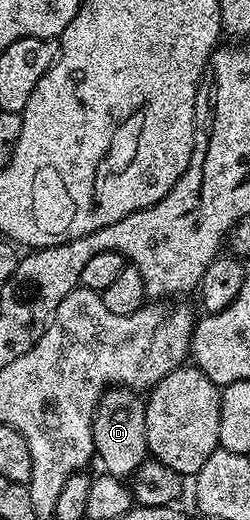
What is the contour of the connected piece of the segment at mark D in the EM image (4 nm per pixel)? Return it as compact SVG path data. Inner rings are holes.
M111 386L102 393L92 422L94 450L102 459L105 475L130 478L148 459L146 447L146 402L135 389Z

